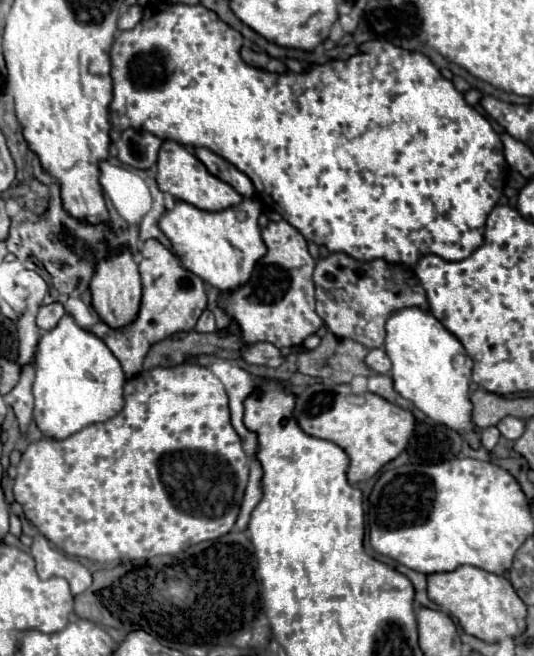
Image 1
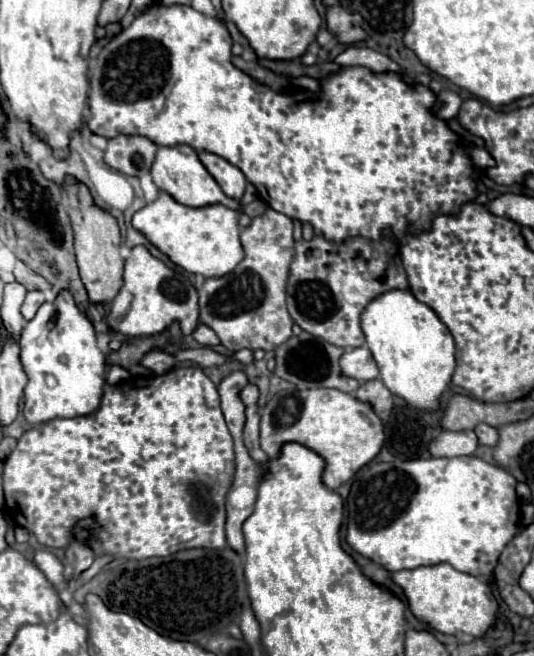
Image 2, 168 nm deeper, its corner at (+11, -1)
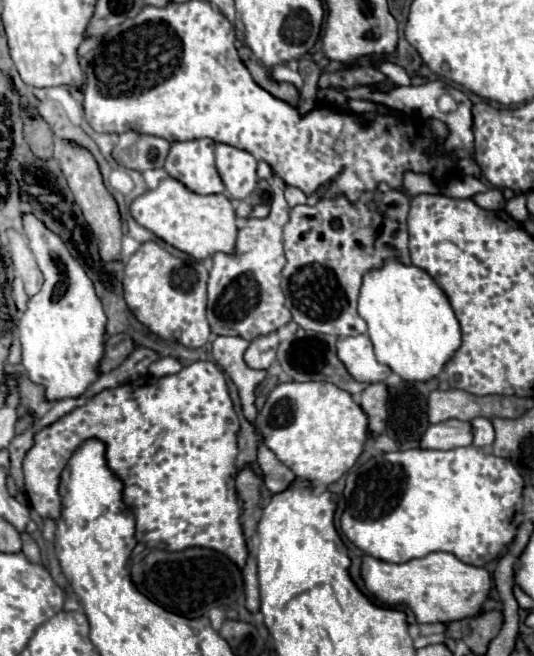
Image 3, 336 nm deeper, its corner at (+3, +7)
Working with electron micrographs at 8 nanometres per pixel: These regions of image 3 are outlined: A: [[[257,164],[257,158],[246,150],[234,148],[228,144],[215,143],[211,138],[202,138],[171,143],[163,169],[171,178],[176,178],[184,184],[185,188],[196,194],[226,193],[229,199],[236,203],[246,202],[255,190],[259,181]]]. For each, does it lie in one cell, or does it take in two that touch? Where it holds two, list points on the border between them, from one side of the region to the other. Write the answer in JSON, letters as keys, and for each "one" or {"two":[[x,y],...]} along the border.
{"A":{"two":[[215,143],[215,168],[226,192]]}}

